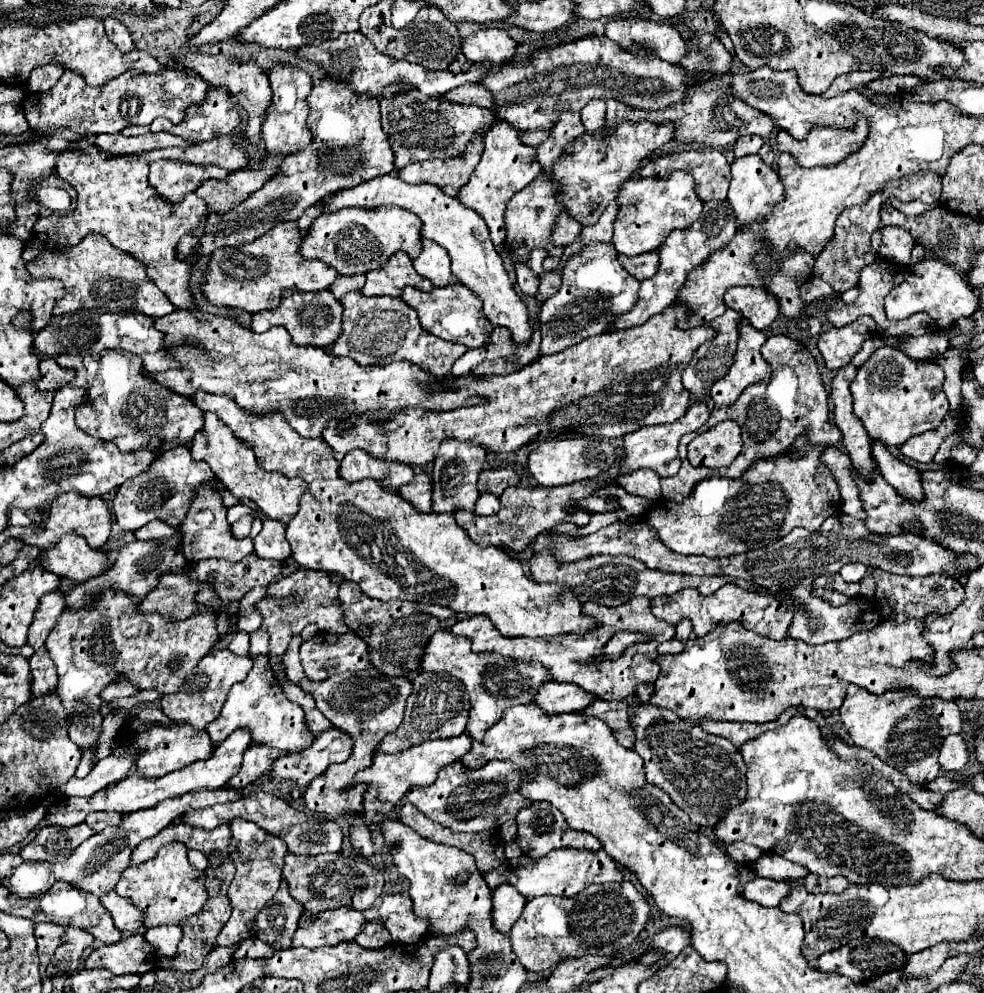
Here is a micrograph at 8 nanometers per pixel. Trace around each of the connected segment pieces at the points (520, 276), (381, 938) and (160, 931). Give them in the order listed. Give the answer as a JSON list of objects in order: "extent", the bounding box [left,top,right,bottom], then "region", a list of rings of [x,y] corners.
[{"extent":[515,264,539,294],"region":[[[515,264],[515,270],[517,270],[517,286],[523,294],[535,294],[537,292],[537,286],[539,286],[539,276],[527,268],[525,264]]]},{"extent":[355,920,391,948],"region":[[[369,920],[363,924],[363,930],[355,938],[355,942],[363,948],[383,948],[383,946],[391,944],[391,934],[387,932],[387,928],[381,922]]]},{"extent":[145,925,182,958],"region":[[[178,925],[155,926],[155,928],[147,928],[145,938],[151,942],[151,946],[157,950],[157,954],[173,958],[182,938],[182,930]]]}]

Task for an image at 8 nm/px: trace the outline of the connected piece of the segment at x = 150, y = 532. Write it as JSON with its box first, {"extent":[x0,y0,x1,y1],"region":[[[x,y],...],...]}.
{"extent":[133,520,173,540],"region":[[[153,520],[151,524],[135,530],[133,534],[135,534],[137,540],[159,540],[159,538],[163,538],[163,536],[167,536],[167,534],[173,534],[173,530],[171,530],[171,532],[169,532],[169,530],[171,530],[171,528],[169,528],[167,524],[159,522],[159,520]]]}

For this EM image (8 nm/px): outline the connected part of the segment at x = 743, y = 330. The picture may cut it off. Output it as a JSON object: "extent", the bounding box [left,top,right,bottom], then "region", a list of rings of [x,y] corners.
{"extent":[709,318,771,406],"region":[[[739,318],[739,342],[735,352],[735,362],[729,368],[727,376],[715,382],[709,392],[709,396],[717,406],[733,404],[747,386],[771,376],[771,368],[761,358],[759,352],[765,340],[767,338],[763,332],[755,330],[751,324]]]}

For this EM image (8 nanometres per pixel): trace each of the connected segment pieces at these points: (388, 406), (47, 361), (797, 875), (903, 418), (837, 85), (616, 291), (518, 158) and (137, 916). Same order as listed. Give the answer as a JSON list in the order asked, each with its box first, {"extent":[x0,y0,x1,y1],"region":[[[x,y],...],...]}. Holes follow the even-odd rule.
[{"extent":[147,310,485,438],"region":[[[173,310],[163,318],[155,318],[155,328],[167,334],[165,340],[169,350],[179,362],[187,366],[147,376],[183,396],[189,396],[197,390],[205,390],[211,394],[229,394],[241,408],[247,408],[257,416],[279,410],[303,438],[321,436],[331,418],[355,412],[359,416],[367,416],[369,420],[387,420],[391,418],[391,414],[397,414],[403,408],[415,406],[431,410],[453,410],[457,406],[485,404],[485,400],[479,396],[465,398],[463,392],[451,388],[441,390],[439,394],[429,394],[423,390],[425,384],[453,380],[451,374],[445,378],[435,378],[431,374],[427,376],[421,368],[407,362],[363,368],[355,364],[355,360],[329,356],[325,348],[295,346],[287,330],[281,326],[275,326],[263,334],[255,334],[249,328],[237,326],[229,318],[213,316],[201,310]],[[187,336],[199,340],[205,352],[197,346],[183,344]],[[223,336],[237,336],[239,358],[225,356],[215,350],[215,342],[219,342]]]},{"extent":[37,358,75,390],"region":[[[43,358],[39,368],[43,374],[43,378],[37,384],[39,390],[59,390],[59,388],[71,384],[71,380],[75,378],[75,372],[71,372],[67,368],[59,368],[59,364],[53,358]]]},{"extent":[751,854,807,880],"region":[[[777,854],[759,856],[759,860],[751,864],[751,870],[755,872],[755,876],[771,878],[771,880],[801,880],[803,876],[807,876],[807,870],[803,866],[791,864]]]},{"extent":[851,348,949,446],"region":[[[879,348],[873,356],[859,368],[855,382],[851,384],[853,392],[853,414],[863,422],[871,440],[879,440],[885,446],[901,446],[905,440],[923,434],[925,430],[937,428],[945,414],[949,412],[949,402],[943,392],[943,368],[929,362],[929,360],[913,360],[907,358],[903,352],[893,348]]]},{"extent":[823,72,883,98],"region":[[[851,72],[851,74],[843,74],[839,76],[831,88],[827,88],[827,92],[823,92],[823,96],[831,98],[831,96],[839,96],[843,92],[849,92],[849,90],[857,90],[865,84],[869,84],[871,80],[877,80],[881,78],[883,72]]]},{"extent":[541,242,639,356],"region":[[[589,242],[579,254],[565,262],[561,290],[541,306],[541,356],[563,352],[565,348],[571,348],[589,336],[605,332],[607,324],[633,308],[639,292],[639,280],[619,266],[617,254],[619,252],[611,242]]]},{"extent":[457,120,541,246],"region":[[[503,120],[499,124],[495,124],[495,128],[489,128],[489,132],[485,134],[483,156],[481,156],[479,164],[475,166],[475,170],[471,172],[469,182],[459,190],[459,196],[457,196],[459,202],[463,202],[465,206],[473,208],[475,212],[479,212],[483,216],[483,220],[489,226],[491,240],[495,246],[501,246],[505,242],[503,214],[505,214],[507,202],[511,200],[513,194],[517,194],[521,188],[525,188],[529,182],[533,182],[541,172],[535,148],[521,144],[519,134],[521,134],[519,130],[511,128],[511,124],[507,124]]]},{"extent":[99,890,143,934],"region":[[[113,890],[103,894],[99,900],[111,912],[111,916],[115,920],[115,926],[121,932],[131,932],[133,934],[133,932],[137,932],[143,926],[143,912],[139,912],[139,908],[135,908],[131,904],[131,900],[121,898]]]}]

